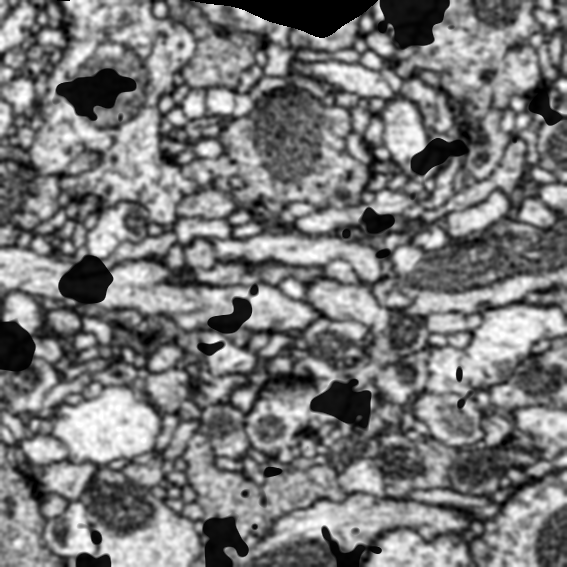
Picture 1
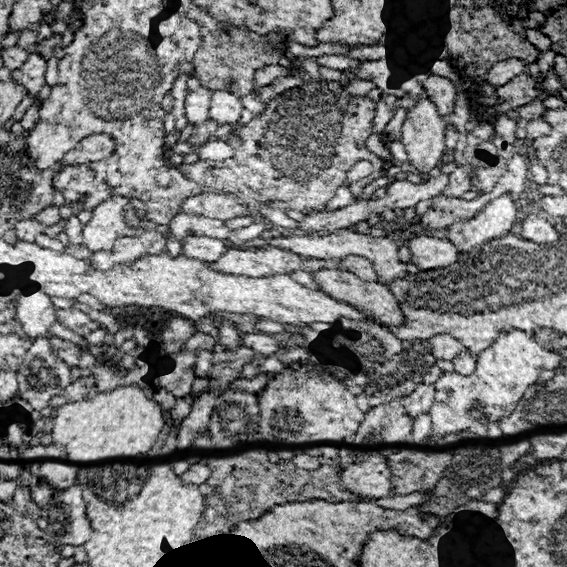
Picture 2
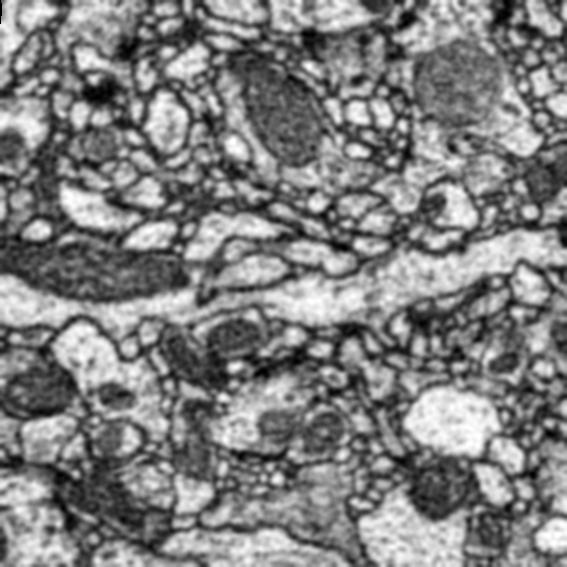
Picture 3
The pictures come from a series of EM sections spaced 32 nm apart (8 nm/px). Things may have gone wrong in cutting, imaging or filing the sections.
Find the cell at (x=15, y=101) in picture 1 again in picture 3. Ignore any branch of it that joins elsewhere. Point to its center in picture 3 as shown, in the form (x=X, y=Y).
(x=541, y=85)

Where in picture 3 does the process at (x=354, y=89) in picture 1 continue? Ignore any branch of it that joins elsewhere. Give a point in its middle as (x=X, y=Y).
(x=196, y=60)

